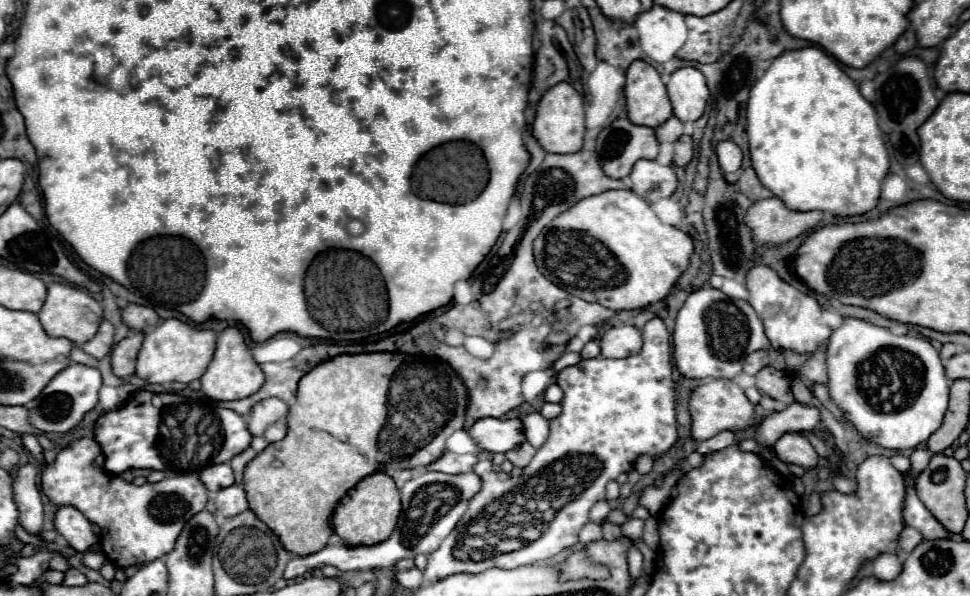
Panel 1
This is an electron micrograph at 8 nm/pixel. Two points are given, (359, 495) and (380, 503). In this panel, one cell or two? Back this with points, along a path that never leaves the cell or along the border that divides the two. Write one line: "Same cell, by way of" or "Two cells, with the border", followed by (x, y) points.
Same cell, by way of (369, 497)

